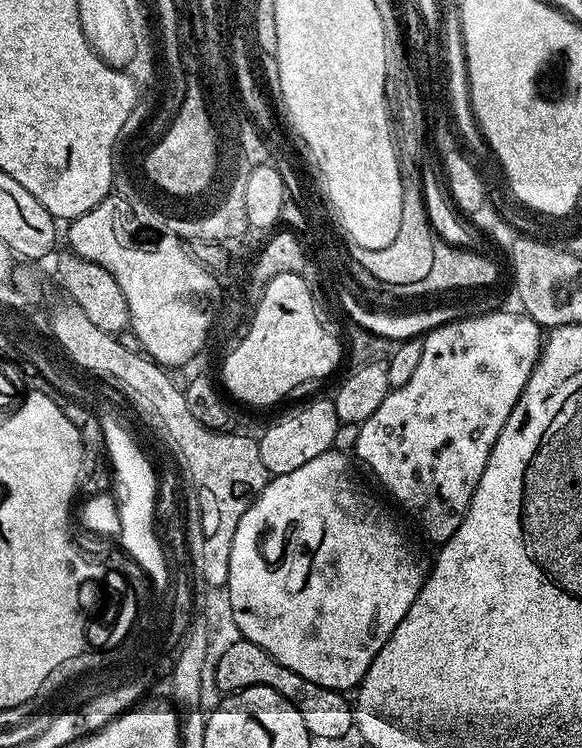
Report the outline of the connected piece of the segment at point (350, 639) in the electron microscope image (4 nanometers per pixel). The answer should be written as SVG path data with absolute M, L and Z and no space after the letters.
M329 450L318 454L318 458L310 458L306 466L298 466L298 470L290 470L290 474L271 477L268 485L256 496L254 503L242 514L242 522L238 522L238 530L234 530L234 546L230 546L230 570L226 581L226 591L233 606L234 622L241 637L266 650L282 666L294 670L294 674L302 674L302 678L310 678L310 682L318 682L320 686L333 688L336 692L347 693L359 688L364 680L366 670L370 670L370 662L374 662L376 652L386 646L390 634L406 618L406 610L414 606L414 598L428 577L429 565L420 564L416 555L420 548L412 540L404 540L408 532L392 517L392 512L376 496L371 496L366 489L360 488L356 480L352 480L352 472L348 469L349 457L345 453Z

